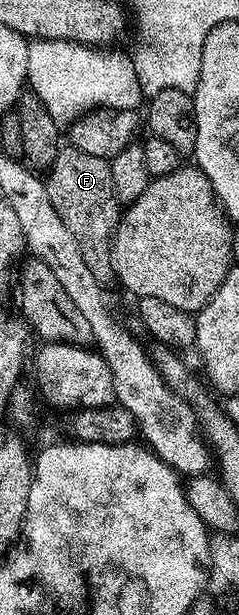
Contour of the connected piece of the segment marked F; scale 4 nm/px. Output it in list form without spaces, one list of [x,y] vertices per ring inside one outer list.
[[[70,147],[60,148],[57,159],[45,177],[49,199],[61,215],[65,227],[77,239],[81,255],[89,271],[100,283],[112,280],[111,271],[111,236],[121,216],[121,202],[113,191],[113,171],[110,160],[97,155],[85,155],[85,151]]]

